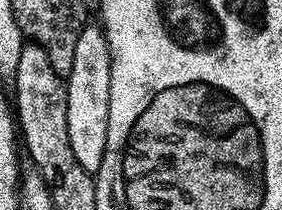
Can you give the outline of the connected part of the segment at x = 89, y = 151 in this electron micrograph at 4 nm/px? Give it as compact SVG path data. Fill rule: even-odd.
M86 23L75 46L75 62L67 77L67 138L71 138L71 151L79 166L91 174L103 166L107 146L107 118L111 94L111 58L104 27Z

